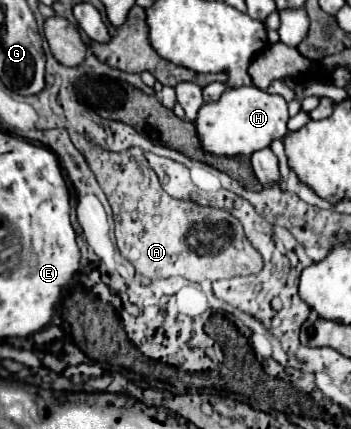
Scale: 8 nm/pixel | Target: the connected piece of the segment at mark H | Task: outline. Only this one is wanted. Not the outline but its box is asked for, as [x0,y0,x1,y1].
[195,86,291,156]

